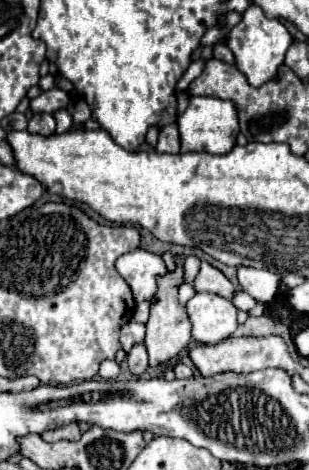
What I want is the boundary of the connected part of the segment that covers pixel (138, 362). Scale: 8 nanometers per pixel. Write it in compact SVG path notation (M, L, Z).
M136 343L130 351L128 351L128 365L130 371L134 375L142 375L148 367L148 353L146 353L146 345L144 343Z

